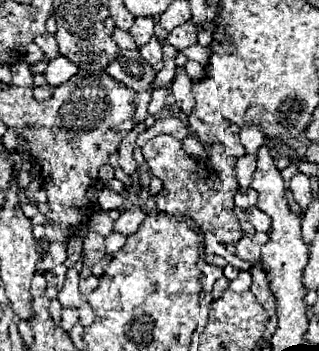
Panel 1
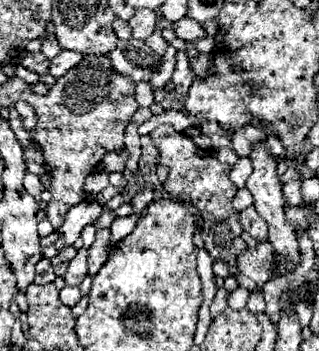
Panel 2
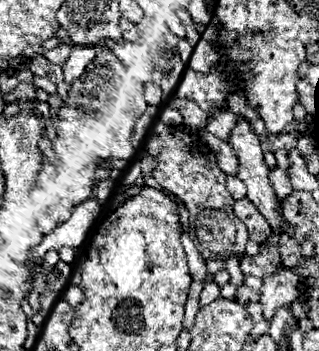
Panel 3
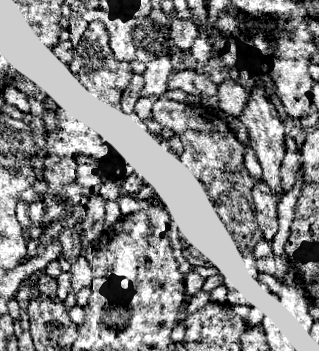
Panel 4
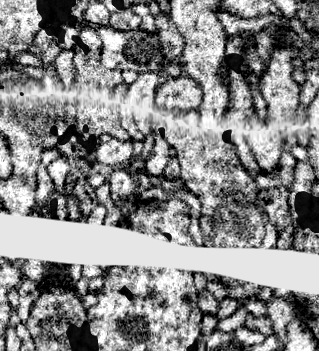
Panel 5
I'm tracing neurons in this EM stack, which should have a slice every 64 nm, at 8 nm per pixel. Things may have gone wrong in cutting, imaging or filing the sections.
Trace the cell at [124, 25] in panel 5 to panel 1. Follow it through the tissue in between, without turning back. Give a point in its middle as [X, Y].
[142, 32]

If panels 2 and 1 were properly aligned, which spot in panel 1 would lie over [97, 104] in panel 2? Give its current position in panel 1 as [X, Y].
[92, 115]

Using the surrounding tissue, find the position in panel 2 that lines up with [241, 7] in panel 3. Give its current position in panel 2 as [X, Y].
[249, 15]

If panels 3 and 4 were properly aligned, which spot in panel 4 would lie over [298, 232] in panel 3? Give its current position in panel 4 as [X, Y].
[304, 230]

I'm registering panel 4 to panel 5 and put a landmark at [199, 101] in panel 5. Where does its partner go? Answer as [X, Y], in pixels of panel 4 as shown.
[213, 84]

